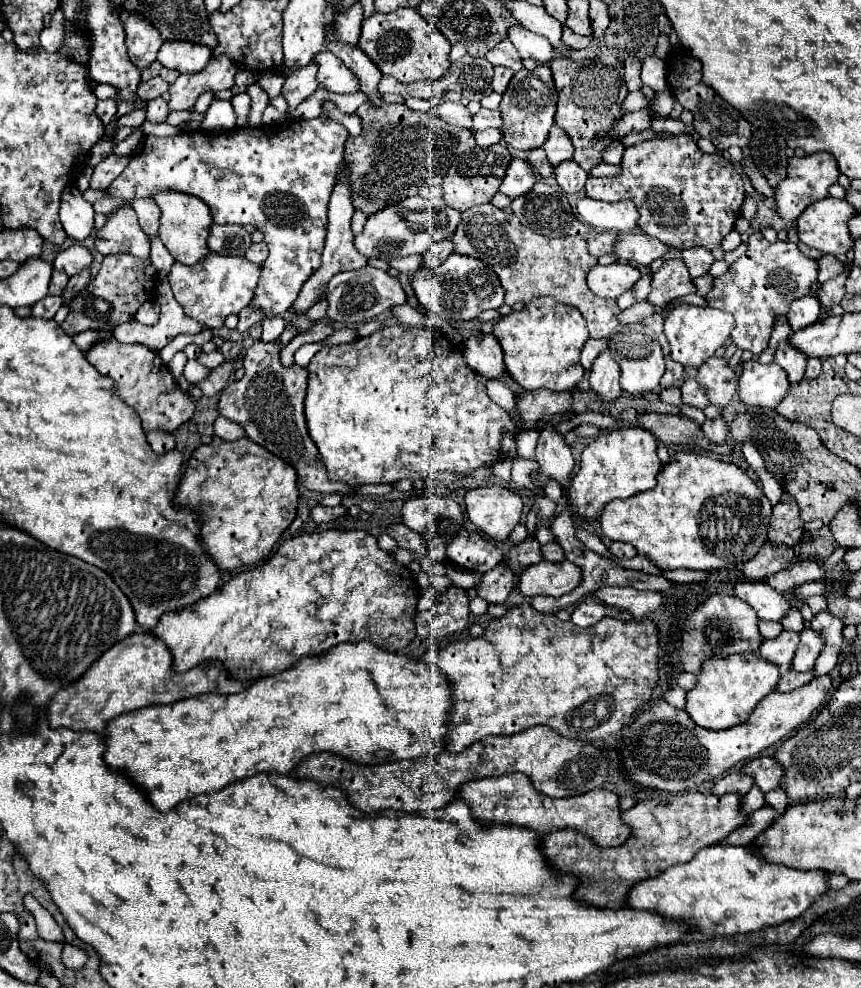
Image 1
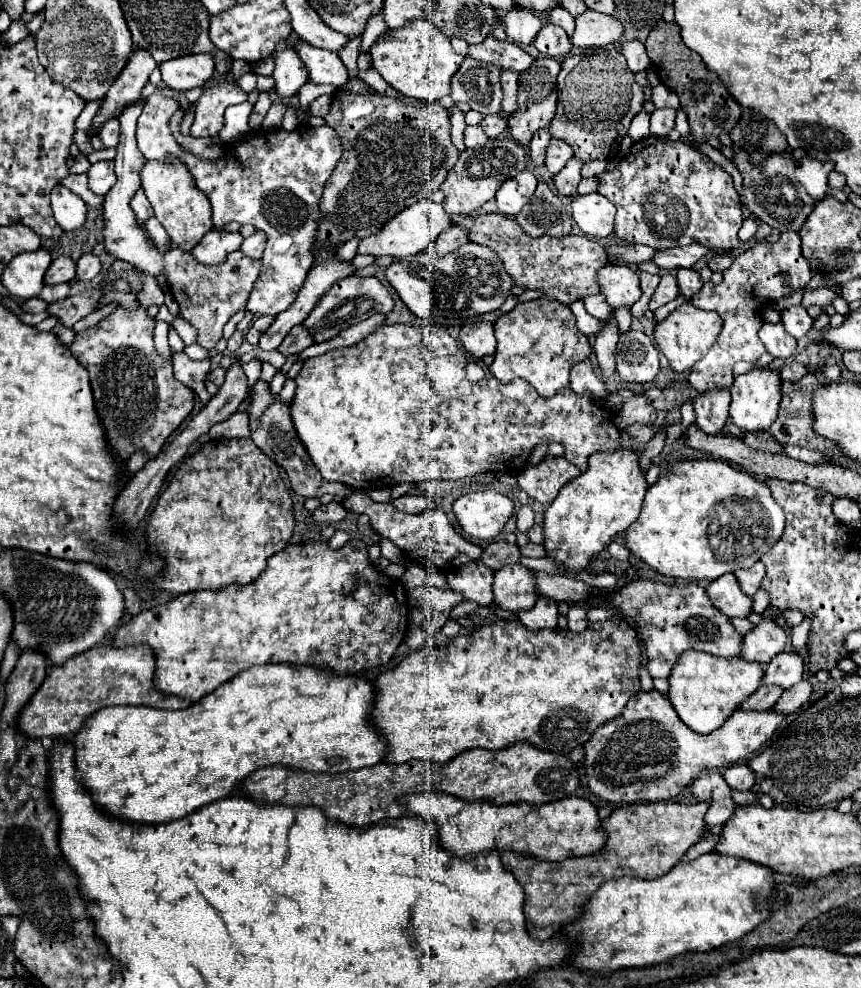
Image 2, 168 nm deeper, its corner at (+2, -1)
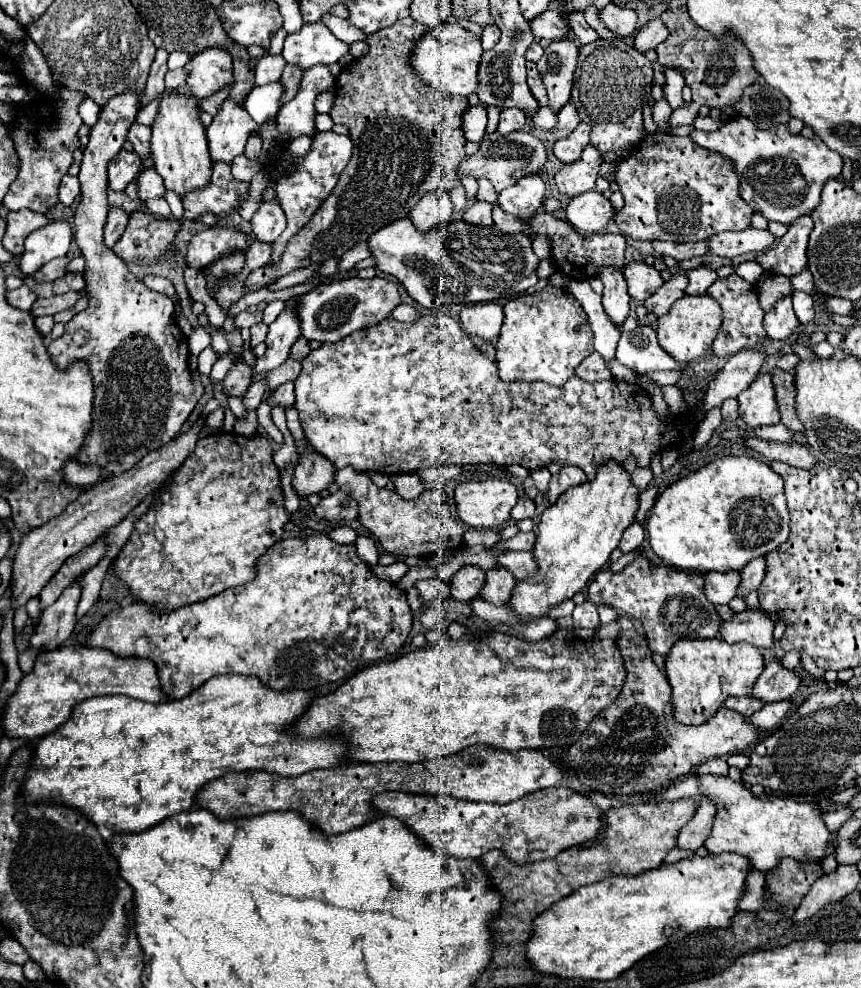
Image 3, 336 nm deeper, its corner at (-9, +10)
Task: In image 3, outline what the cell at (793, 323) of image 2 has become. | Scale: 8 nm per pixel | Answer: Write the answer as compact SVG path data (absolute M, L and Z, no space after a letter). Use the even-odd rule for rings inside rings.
M793 292L793 308L801 324L809 324L813 320L813 298L807 292Z

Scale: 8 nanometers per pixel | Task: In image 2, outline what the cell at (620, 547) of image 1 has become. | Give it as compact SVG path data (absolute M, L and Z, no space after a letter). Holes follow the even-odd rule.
M612 541L612 545L608 545L608 553L612 559L618 559L618 561L628 561L630 557L630 551L620 541Z

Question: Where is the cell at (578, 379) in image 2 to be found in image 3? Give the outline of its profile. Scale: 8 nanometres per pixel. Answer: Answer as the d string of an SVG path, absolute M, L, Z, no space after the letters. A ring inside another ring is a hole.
M599 352L589 354L589 356L577 366L575 374L577 374L579 378L587 380L587 382L597 382L597 380L609 380L609 378L613 378L611 372L609 372L607 366L605 366L603 356L601 356Z

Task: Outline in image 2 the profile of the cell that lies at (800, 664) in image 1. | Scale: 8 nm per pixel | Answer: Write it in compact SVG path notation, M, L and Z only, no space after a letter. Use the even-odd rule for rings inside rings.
M786 651L786 653L776 655L768 663L764 683L766 685L780 685L782 689L790 689L798 681L802 681L804 671L806 671L806 663L804 663L802 655L794 653L794 651Z

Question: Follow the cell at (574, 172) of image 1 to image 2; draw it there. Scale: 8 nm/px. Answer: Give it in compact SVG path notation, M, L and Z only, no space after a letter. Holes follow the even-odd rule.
M574 157L574 159L568 161L568 165L560 173L554 175L554 185L556 185L560 195L570 195L570 197L576 195L576 187L582 179L580 169L582 169L582 163Z

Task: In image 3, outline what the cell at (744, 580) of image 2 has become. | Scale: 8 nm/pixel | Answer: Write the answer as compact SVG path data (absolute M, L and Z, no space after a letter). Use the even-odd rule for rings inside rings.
M755 558L751 560L743 570L741 570L741 586L737 596L747 596L751 590L757 590L759 582L765 576L765 558Z

